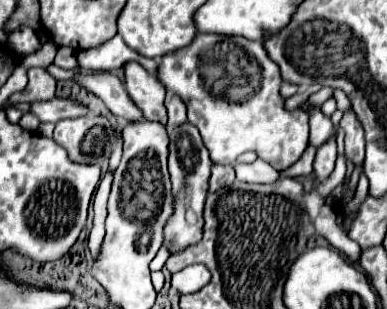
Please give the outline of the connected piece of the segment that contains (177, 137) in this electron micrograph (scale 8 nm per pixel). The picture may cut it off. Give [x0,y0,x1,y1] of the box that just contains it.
[164,123,212,255]

